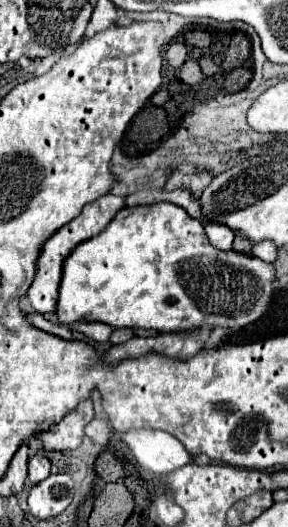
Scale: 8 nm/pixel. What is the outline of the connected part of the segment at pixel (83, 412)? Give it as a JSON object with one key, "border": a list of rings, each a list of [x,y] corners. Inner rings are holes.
{"border":[[[86,399],[74,409],[74,413],[68,413],[60,423],[52,425],[46,433],[38,433],[36,439],[40,439],[44,451],[66,451],[76,449],[84,439],[84,427],[94,419],[94,403],[92,399]]]}

